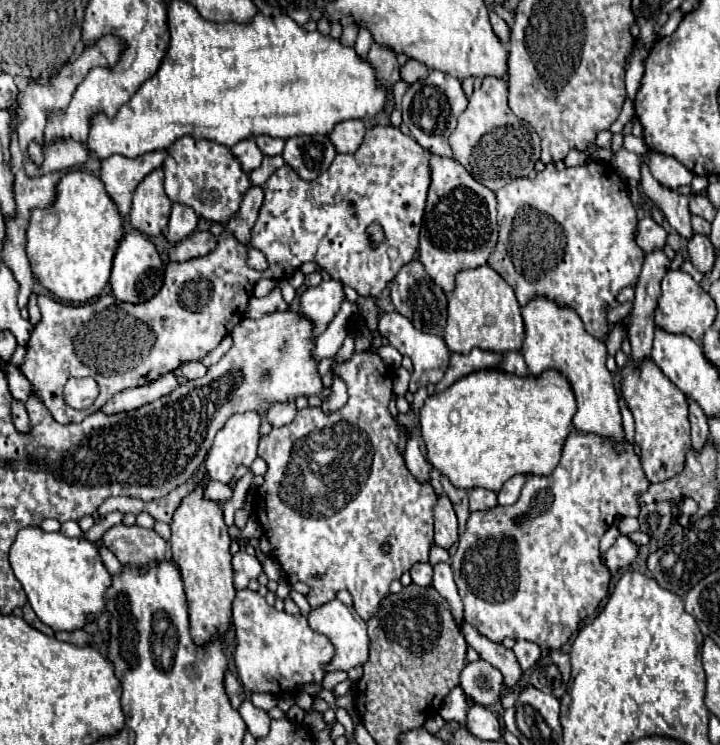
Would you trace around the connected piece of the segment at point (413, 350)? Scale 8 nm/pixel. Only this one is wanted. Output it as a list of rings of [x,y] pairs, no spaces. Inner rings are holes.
[[[393,312],[393,314],[383,314],[379,318],[379,334],[385,336],[389,340],[391,346],[395,346],[401,354],[409,356],[411,362],[413,362],[413,372],[411,372],[411,382],[409,382],[409,392],[415,394],[421,386],[429,386],[429,384],[437,384],[447,366],[449,366],[449,348],[445,344],[445,340],[441,336],[435,336],[435,334],[427,334],[427,332],[421,332],[417,330],[409,318],[401,316],[399,312]]]

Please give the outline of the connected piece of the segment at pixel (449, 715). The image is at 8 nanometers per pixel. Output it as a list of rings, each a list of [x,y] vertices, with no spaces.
[[[461,685],[455,686],[447,698],[445,698],[440,710],[440,716],[446,723],[454,720],[458,722],[462,727],[465,727],[467,721],[468,710],[467,696],[463,692]]]

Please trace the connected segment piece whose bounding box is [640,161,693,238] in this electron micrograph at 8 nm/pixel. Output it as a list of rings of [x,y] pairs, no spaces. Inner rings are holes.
[[[647,161],[641,168],[642,192],[650,198],[665,214],[665,219],[683,238],[693,236],[691,214],[689,214],[689,199],[691,195],[681,195],[661,186],[650,173]]]

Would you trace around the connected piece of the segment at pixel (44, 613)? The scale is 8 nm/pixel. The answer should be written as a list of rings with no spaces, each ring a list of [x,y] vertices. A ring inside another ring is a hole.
[[[23,528],[11,546],[9,560],[35,614],[55,632],[81,630],[89,622],[89,616],[99,618],[105,612],[111,574],[93,542],[87,542],[85,538],[69,538],[61,532]]]

